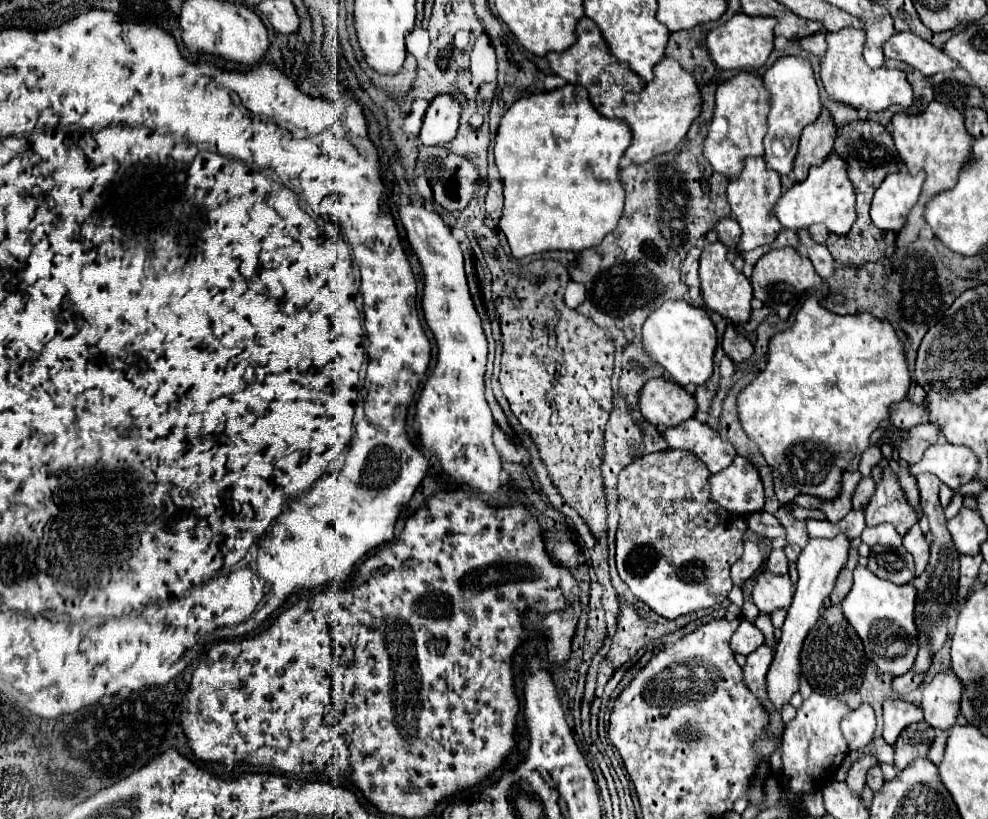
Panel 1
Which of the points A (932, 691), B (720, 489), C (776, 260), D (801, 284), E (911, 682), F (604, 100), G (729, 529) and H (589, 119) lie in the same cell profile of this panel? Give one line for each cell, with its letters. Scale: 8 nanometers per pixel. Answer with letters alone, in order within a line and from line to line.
A
B
C D
E
F
G
H

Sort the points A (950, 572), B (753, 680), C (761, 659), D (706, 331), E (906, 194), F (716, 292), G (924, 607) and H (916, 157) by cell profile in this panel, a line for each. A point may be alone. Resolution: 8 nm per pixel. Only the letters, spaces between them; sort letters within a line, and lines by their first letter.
A G
B C
D
E
F
H

